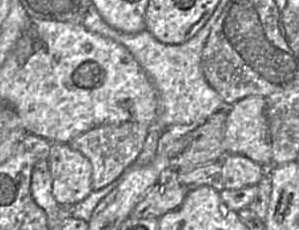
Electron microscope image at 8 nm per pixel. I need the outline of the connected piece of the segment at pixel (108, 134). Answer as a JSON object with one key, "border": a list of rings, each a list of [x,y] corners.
{"border":[[[135,122],[101,125],[84,132],[68,142],[68,145],[82,153],[92,165],[92,191],[111,184],[130,167],[140,154],[151,128]]]}

